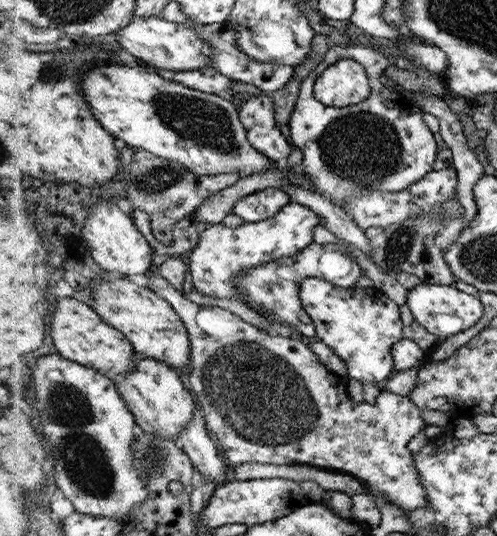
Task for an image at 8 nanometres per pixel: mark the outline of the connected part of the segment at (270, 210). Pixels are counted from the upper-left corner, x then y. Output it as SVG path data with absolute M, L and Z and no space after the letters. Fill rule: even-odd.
M269 187L240 200L235 207L235 214L246 223L265 221L276 216L291 201L285 190Z

